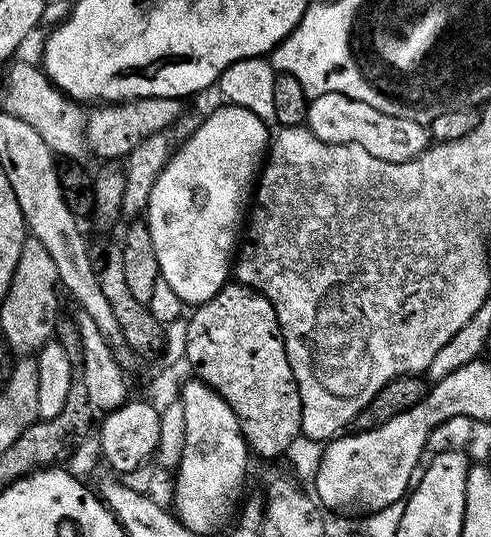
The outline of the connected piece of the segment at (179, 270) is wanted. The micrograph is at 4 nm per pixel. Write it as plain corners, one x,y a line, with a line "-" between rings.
223,105
217,111
208,111
205,114
202,125
198,126
197,131
185,140
176,151
173,152
165,167
158,172
157,180
154,181
153,189
150,191
150,197
146,208
146,222
150,229
150,237
154,237
154,253
158,253
158,269
160,270
160,278
166,281
166,285
170,285
170,289
174,289
174,293
178,293
178,297
185,305
199,305
210,301
210,297
214,297
214,293
218,293
224,288
225,283
229,282
230,272
234,267
234,252
238,247
238,236
242,231
242,223
240,227
240,218
245,218
246,212
250,207
250,200
254,195
254,184
258,179
258,172
261,170
262,164
266,158
266,152
270,146
270,127
269,124
263,123
258,117
254,117
254,113
250,113
250,109
242,109
231,105

